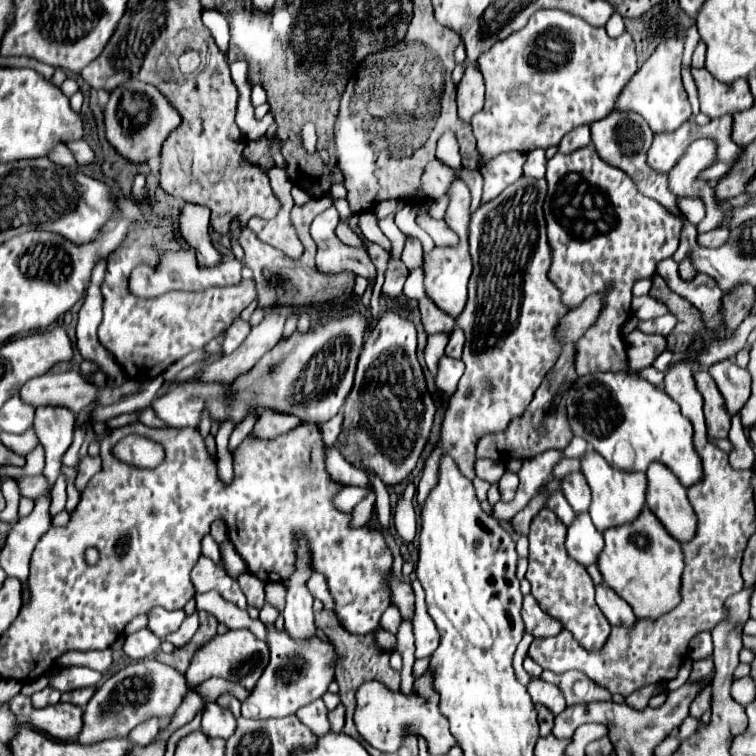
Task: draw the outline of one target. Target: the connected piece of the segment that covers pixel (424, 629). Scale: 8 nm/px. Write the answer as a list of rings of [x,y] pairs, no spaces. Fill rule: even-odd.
[[[415,579],[411,583],[415,591],[415,615],[413,615],[413,633],[415,633],[415,659],[431,657],[431,653],[439,645],[439,633],[435,633],[435,623],[431,621],[425,601],[423,601],[423,587]]]

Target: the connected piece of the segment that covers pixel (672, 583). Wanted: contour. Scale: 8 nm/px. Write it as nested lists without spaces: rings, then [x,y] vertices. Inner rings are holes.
[[[649,509],[639,515],[639,521],[621,525],[619,529],[607,529],[603,537],[605,549],[599,555],[597,567],[603,575],[603,581],[631,605],[637,617],[659,619],[679,605],[683,573],[681,543],[667,533],[667,529]]]

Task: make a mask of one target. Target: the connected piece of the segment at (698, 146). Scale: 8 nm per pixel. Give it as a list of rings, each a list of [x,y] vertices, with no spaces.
[[[697,139],[693,141],[685,155],[677,161],[677,165],[669,173],[671,189],[677,197],[697,195],[707,191],[703,181],[695,181],[697,173],[717,161],[717,145],[713,139]]]

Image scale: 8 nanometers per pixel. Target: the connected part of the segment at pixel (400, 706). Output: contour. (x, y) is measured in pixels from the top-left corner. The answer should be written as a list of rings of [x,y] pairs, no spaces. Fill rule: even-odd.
[[[427,673],[419,679],[415,679],[415,687],[413,687],[413,695],[405,697],[401,691],[389,691],[383,683],[379,681],[367,681],[359,687],[357,691],[357,709],[355,709],[355,725],[359,729],[359,733],[379,751],[385,753],[393,753],[395,749],[399,749],[403,735],[407,733],[415,733],[415,735],[423,735],[427,739],[429,751],[431,753],[447,753],[457,741],[449,731],[447,719],[439,713],[439,697],[435,693],[435,689],[431,689],[431,679],[427,677]]]

